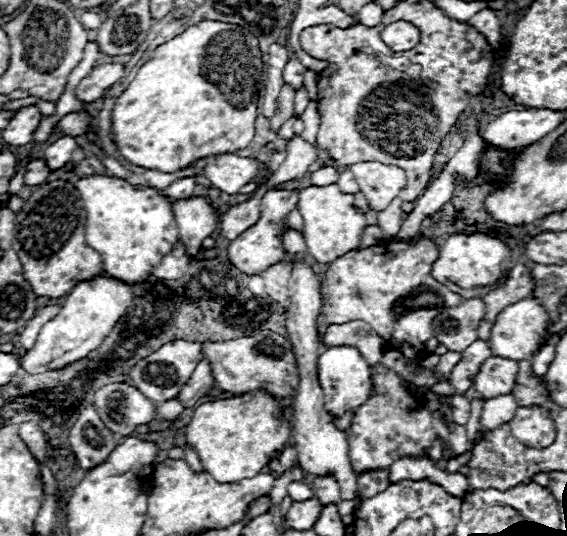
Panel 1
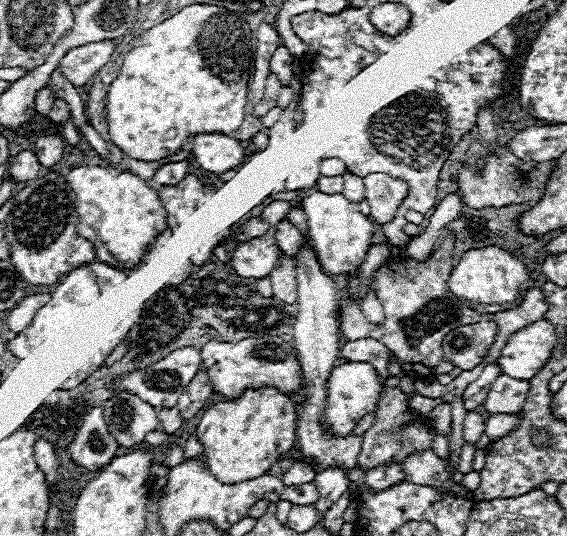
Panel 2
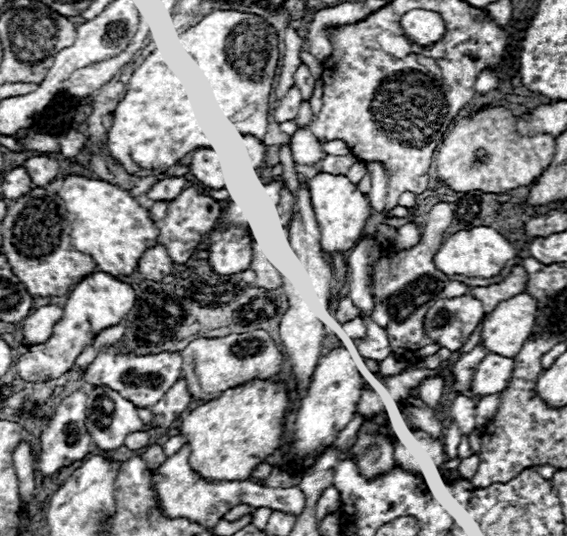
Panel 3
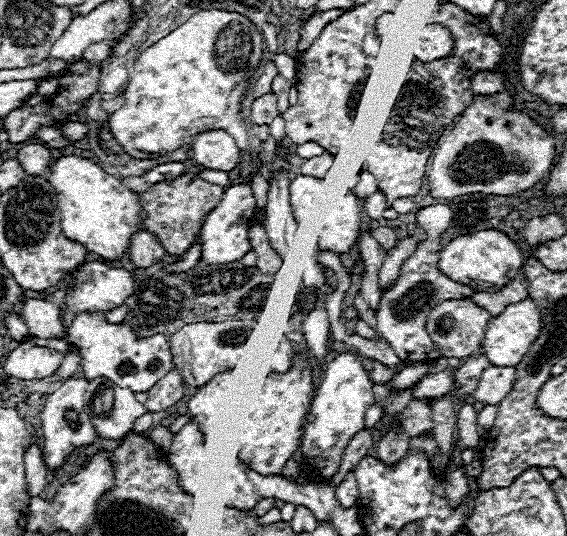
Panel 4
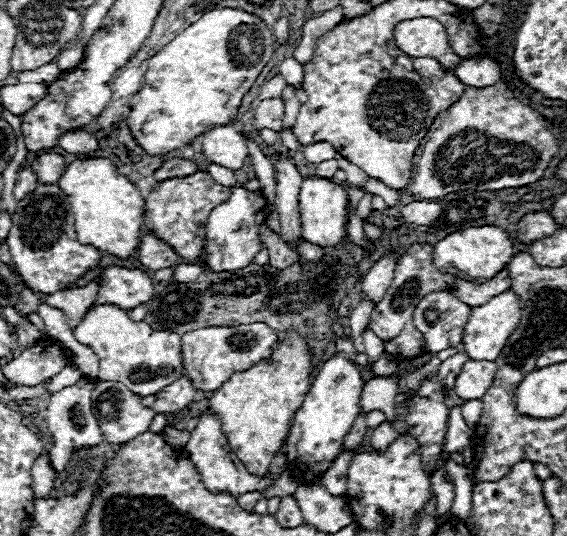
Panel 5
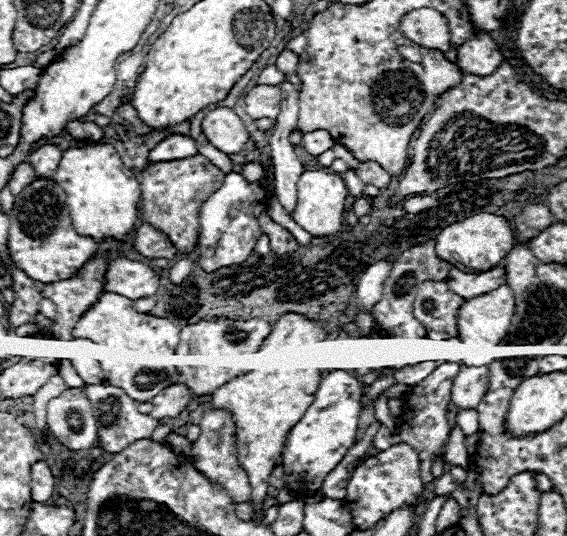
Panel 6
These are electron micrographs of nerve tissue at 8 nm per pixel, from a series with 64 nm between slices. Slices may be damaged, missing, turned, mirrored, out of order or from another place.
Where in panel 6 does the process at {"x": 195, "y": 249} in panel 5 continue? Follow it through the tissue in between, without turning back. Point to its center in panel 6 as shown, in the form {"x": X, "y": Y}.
{"x": 170, "y": 193}

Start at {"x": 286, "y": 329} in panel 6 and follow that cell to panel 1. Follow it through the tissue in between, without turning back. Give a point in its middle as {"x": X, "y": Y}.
{"x": 236, "y": 438}

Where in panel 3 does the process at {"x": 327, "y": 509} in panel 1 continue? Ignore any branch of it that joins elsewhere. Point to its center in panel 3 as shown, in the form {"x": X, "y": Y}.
{"x": 329, "y": 502}

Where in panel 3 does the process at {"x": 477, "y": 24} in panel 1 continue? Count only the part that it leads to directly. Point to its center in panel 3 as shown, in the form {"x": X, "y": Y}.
{"x": 501, "y": 12}

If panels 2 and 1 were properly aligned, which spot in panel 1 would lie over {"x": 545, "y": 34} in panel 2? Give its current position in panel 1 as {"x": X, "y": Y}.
{"x": 530, "y": 16}

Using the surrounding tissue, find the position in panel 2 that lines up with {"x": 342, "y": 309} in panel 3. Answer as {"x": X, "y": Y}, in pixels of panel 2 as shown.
{"x": 353, "y": 327}

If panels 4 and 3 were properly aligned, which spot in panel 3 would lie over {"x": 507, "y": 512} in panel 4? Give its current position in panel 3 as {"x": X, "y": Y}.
{"x": 505, "y": 506}

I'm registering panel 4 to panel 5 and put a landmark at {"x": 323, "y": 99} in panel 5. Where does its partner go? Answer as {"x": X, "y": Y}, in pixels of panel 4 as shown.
{"x": 311, "y": 95}

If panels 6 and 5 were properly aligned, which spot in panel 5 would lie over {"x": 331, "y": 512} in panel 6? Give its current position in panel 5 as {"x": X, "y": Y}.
{"x": 331, "y": 504}

